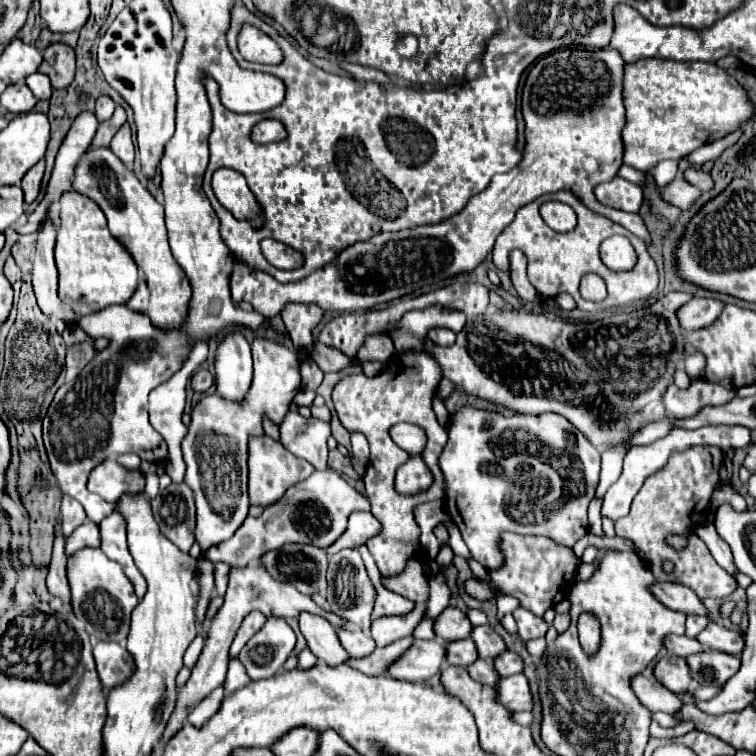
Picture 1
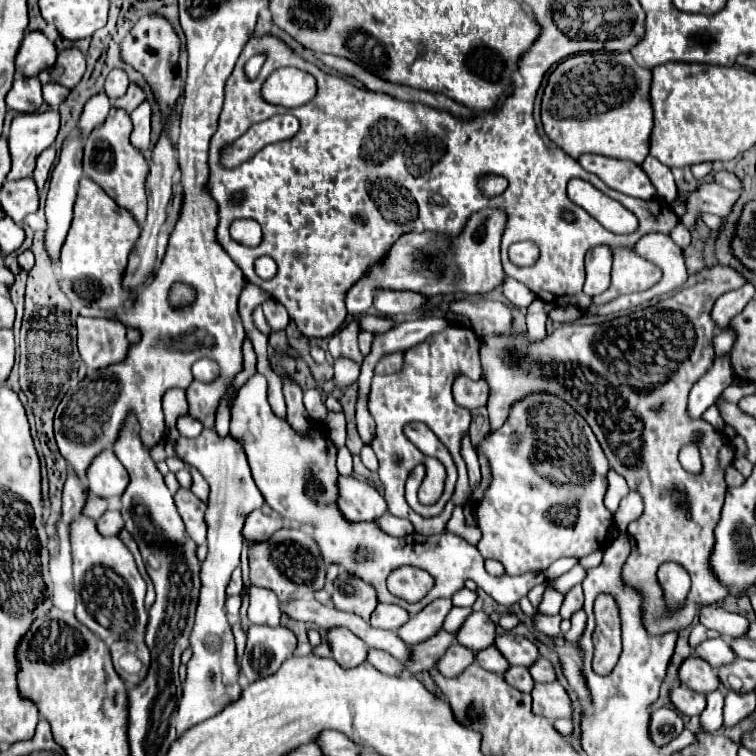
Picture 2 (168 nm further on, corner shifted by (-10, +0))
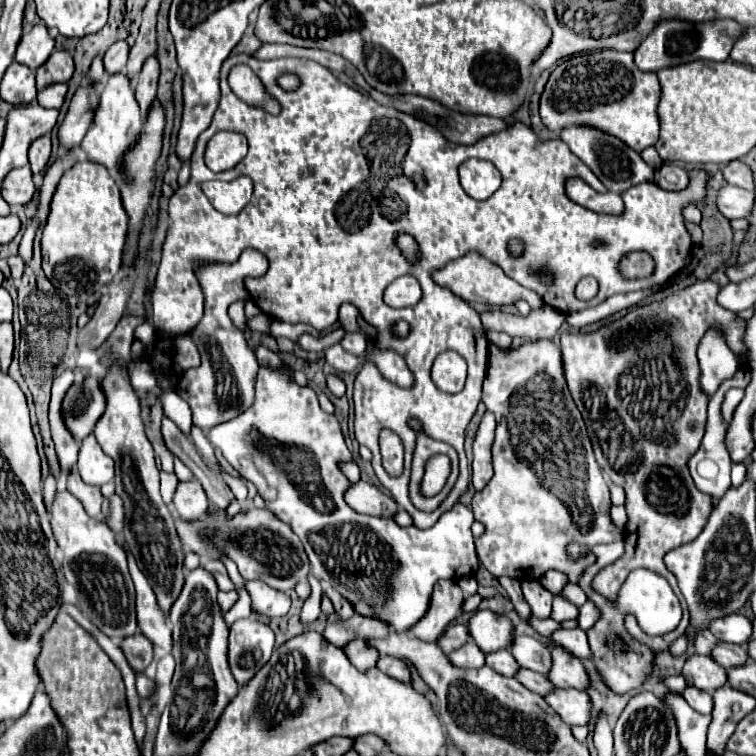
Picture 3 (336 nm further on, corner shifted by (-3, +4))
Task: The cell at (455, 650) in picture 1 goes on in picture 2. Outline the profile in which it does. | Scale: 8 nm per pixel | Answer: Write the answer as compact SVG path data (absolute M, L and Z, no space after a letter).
M494 645L478 651L476 653L476 663L480 667L484 667L486 671L492 671L492 673L504 673L510 667L510 663L504 659L504 655Z

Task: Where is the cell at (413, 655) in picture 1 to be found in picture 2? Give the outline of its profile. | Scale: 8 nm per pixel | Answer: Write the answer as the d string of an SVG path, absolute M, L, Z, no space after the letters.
M456 643L456 645L452 645L452 649L448 649L448 653L444 655L444 661L440 661L440 665L436 665L436 669L440 669L440 673L444 673L446 677L456 677L466 667L470 667L474 661L476 661L474 653L466 647L462 647L460 643Z

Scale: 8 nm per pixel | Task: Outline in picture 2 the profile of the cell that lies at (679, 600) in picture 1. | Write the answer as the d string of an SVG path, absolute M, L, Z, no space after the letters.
M712 607L700 609L700 623L706 625L708 629L718 631L726 639L744 637L750 625L748 619L740 613L726 611L726 609L712 609Z

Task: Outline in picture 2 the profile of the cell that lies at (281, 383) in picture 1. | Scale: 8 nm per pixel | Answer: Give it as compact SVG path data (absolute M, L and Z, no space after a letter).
M204 429L196 439L176 441L176 451L186 463L196 467L210 485L210 503L206 511L208 557L200 569L200 599L196 607L194 627L188 639L192 659L186 665L186 681L182 683L182 699L176 711L176 735L182 735L190 727L218 715L242 693L242 687L238 683L236 645L226 619L224 599L230 575L240 565L244 517L252 509L260 509L264 499L254 485L244 451L240 449L240 445L236 445L236 441L232 441L230 435L226 439L220 439L214 429Z

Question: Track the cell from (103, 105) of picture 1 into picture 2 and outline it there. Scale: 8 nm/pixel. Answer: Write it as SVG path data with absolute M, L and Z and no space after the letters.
M112 69L106 77L106 83L104 83L104 91L110 99L116 99L116 97L122 97L128 89L128 73L124 69Z

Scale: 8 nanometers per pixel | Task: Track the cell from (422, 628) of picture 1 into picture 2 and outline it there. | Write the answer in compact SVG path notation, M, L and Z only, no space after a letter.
M454 607L452 613L448 615L448 621L444 623L444 629L452 629L452 633L456 633L470 613L472 613L472 607Z

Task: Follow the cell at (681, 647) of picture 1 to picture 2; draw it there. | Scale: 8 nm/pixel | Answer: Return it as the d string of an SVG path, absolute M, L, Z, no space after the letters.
M722 637L704 641L704 645L700 645L700 649L696 649L696 655L704 657L714 669L718 669L722 665L730 665L736 661L736 653L728 645L728 641Z

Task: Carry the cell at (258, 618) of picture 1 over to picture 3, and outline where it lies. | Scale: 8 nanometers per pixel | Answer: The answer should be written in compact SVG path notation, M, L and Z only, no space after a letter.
M247 581L245 589L251 597L253 613L261 613L267 615L269 619L275 619L275 617L283 617L291 607L289 595L271 589L263 581Z

